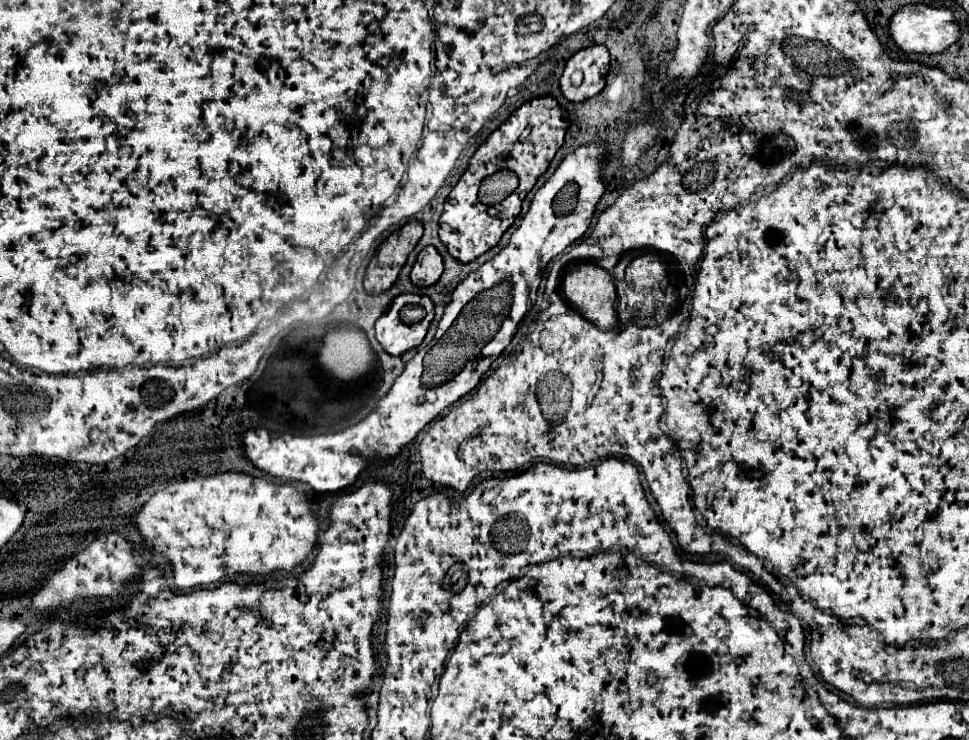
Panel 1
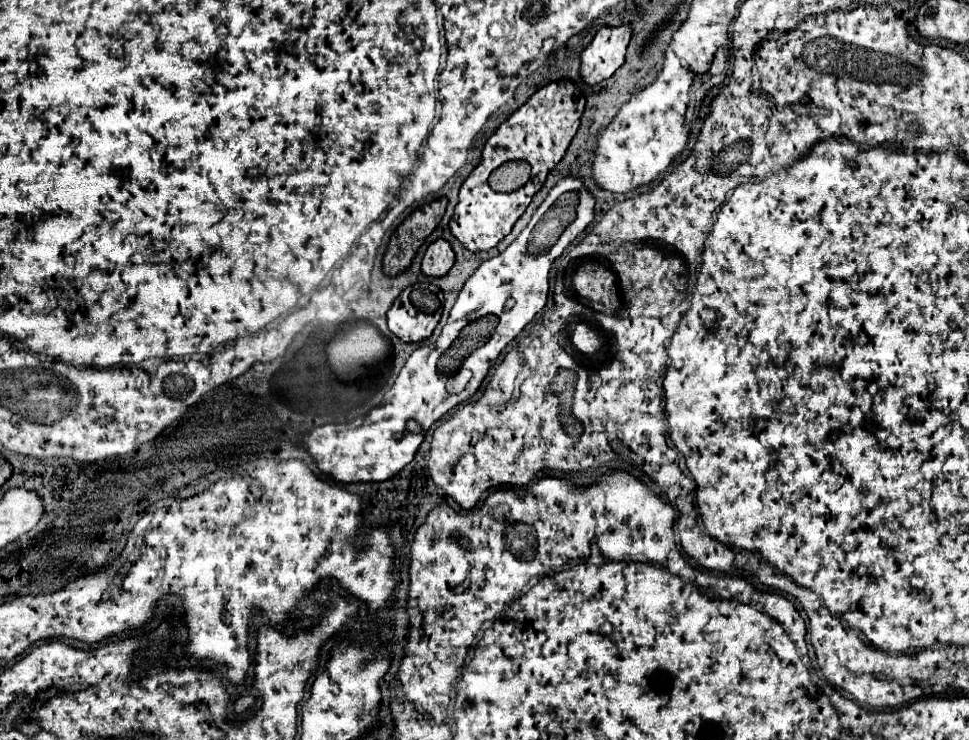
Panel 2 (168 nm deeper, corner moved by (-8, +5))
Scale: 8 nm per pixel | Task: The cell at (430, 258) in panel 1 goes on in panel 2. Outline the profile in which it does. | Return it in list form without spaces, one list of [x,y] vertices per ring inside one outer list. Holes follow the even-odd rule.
[[[436,239],[430,243],[424,259],[422,259],[422,273],[428,277],[442,277],[454,265],[454,251],[446,239]]]

